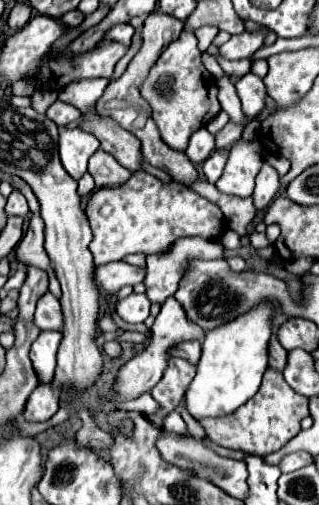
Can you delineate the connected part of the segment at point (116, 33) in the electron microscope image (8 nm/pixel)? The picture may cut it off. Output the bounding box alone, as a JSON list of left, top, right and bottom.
[105,25,133,43]

